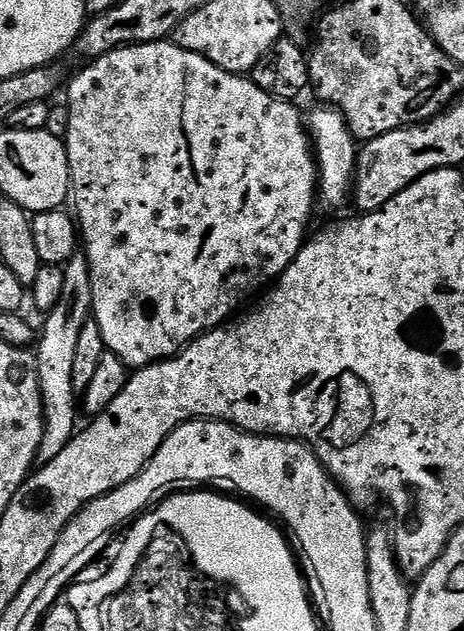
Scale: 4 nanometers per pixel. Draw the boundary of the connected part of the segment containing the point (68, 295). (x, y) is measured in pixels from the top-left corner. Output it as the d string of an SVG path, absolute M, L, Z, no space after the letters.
M75 254L63 267L64 287L60 290L60 302L51 312L45 313L46 320L40 324L40 335L36 340L36 378L40 382L40 402L44 418L44 434L40 438L40 450L37 463L39 465L52 462L52 458L60 455L60 450L68 446L74 437L80 416L80 404L72 386L72 369L76 355L77 339L80 330L92 318L94 303L92 302L92 278L85 255Z

